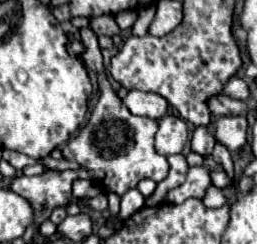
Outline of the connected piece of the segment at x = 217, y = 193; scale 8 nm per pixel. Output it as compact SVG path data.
M211 185L209 191L205 193L205 205L207 205L207 207L221 207L221 205L225 205L225 203L227 203L227 199L225 199L225 195L223 195L223 189Z

